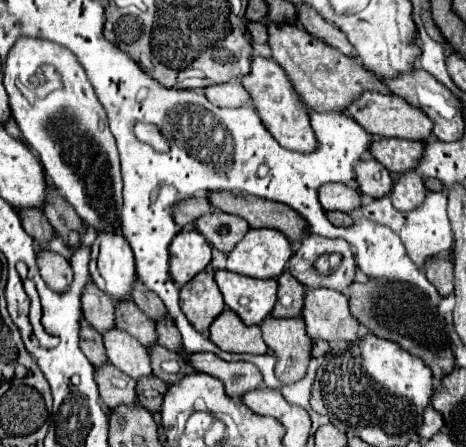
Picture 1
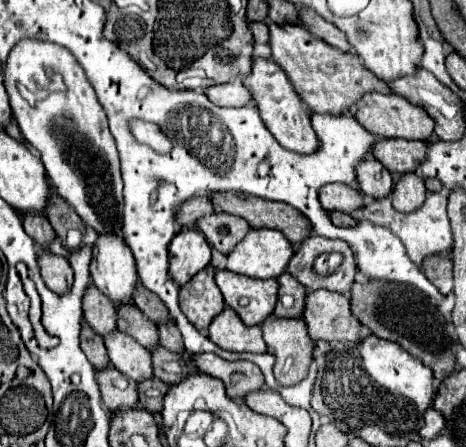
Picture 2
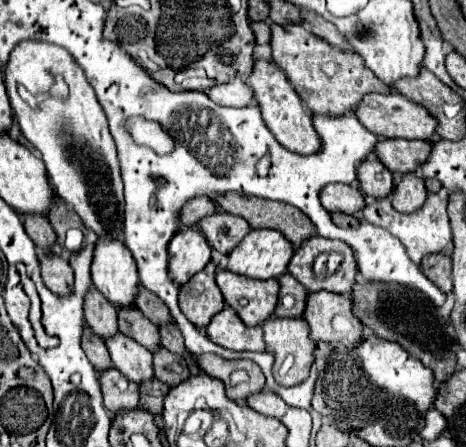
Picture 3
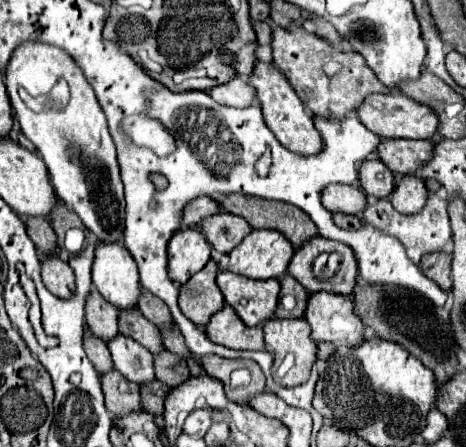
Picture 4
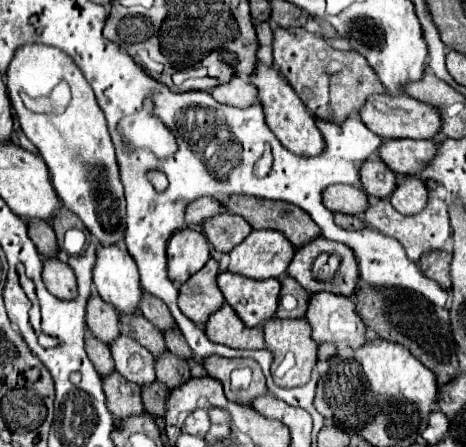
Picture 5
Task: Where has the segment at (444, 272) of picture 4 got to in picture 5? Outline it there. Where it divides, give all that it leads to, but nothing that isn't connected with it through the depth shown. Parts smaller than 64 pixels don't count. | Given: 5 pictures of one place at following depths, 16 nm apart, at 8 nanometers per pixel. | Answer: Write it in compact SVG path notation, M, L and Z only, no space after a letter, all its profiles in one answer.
M432 250L422 254L418 268L432 280L436 280L442 288L450 288L450 252Z

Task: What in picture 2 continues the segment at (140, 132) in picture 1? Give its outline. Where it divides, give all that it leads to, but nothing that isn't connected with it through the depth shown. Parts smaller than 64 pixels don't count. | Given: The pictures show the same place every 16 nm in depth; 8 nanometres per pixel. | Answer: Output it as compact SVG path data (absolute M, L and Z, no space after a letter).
M134 118L130 122L130 132L132 132L132 136L136 136L136 142L150 146L158 154L168 154L172 150L172 140L154 122Z

